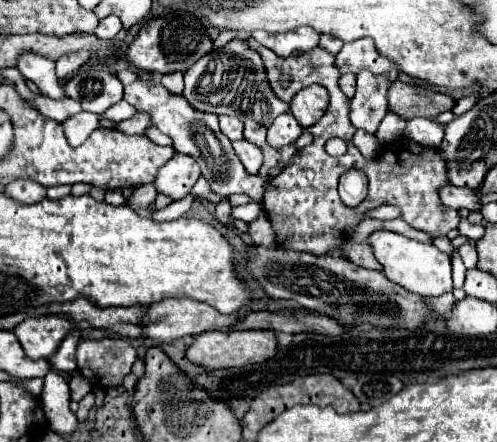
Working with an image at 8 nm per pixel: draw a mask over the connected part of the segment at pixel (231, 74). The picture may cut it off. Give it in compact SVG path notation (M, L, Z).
M233 38L223 48L211 50L203 58L199 58L185 72L183 96L187 98L187 102L191 102L193 108L197 108L201 112L229 114L229 116L237 116L243 120L245 140L251 144L257 144L263 153L264 161L258 173L261 177L271 178L273 174L277 174L277 170L281 166L285 166L285 162L289 162L289 158L293 154L297 154L293 144L274 149L267 146L267 142L265 142L265 134L267 134L267 128L271 126L273 118L277 118L283 112L289 112L289 104L279 100L275 96L275 92L271 90L267 72L263 66L263 58L255 48L249 46L247 38Z

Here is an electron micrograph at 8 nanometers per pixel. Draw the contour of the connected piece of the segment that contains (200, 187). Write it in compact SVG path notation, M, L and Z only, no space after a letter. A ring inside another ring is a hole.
M202 176L193 186L191 194L195 195L196 197L205 198L215 204L219 203L223 198L211 190L209 183Z

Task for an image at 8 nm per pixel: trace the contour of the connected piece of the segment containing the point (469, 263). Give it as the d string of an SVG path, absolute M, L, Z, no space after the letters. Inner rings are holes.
M467 242L467 244L463 244L459 250L459 256L463 258L463 264L465 264L465 268L475 268L477 266L477 250Z

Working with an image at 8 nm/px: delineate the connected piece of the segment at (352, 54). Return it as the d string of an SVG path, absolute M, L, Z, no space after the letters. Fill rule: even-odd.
M361 38L355 42L349 42L341 48L341 52L335 56L335 68L341 74L357 74L359 70L369 70L373 74L389 72L395 64L389 62L389 58L377 54L373 42L369 38Z

